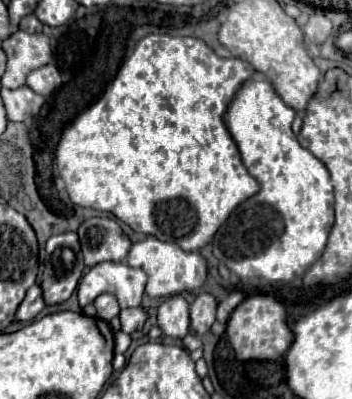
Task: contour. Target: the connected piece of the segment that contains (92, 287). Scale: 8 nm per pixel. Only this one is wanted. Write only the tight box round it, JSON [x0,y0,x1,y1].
[78,262,146,308]

